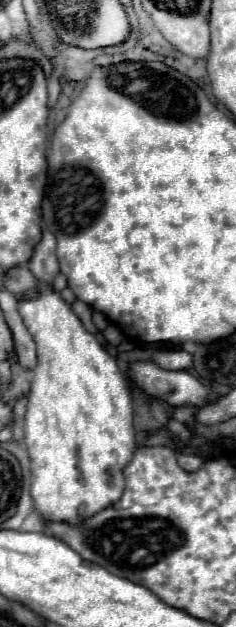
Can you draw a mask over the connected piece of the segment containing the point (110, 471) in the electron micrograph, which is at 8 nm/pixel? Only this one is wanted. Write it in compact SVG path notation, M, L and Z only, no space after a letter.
M39 282L37 284L37 296L31 300L19 300L19 314L25 322L25 326L29 328L33 340L37 342L37 368L31 374L31 392L27 396L27 414L25 414L25 446L31 458L31 498L35 502L35 510L37 514L45 520L45 522L65 522L65 524L77 524L77 520L87 520L89 516L95 516L97 512L101 512L101 508L109 508L109 504L115 504L121 498L121 492L125 488L125 478L123 478L123 468L125 464L129 464L129 460L133 458L133 452L137 450L135 444L135 428L133 428L133 402L131 402L131 392L129 392L129 384L125 380L125 376L121 374L117 362L113 356L109 356L103 346L95 340L93 334L89 334L81 320L73 314L73 310L69 308L69 304L55 294L47 284Z

